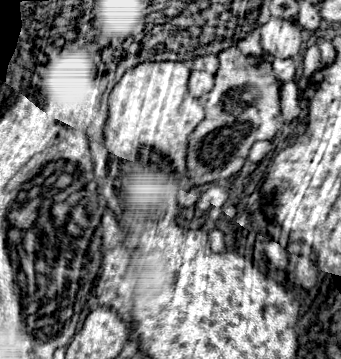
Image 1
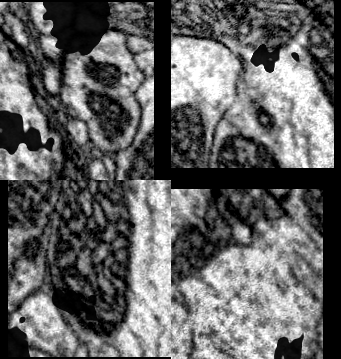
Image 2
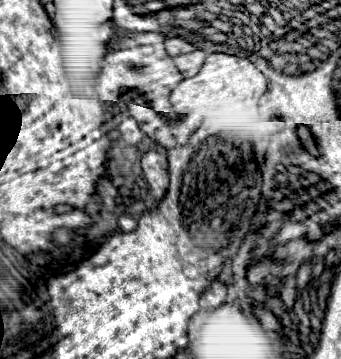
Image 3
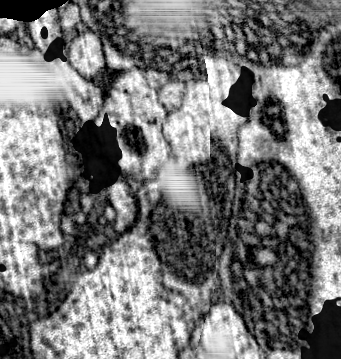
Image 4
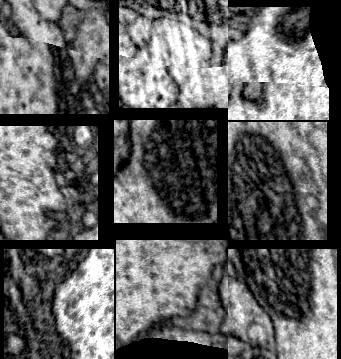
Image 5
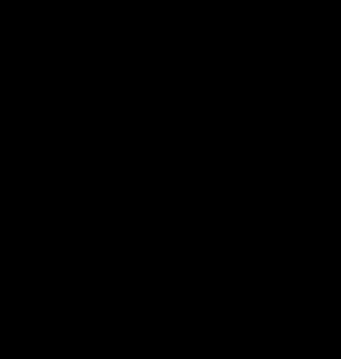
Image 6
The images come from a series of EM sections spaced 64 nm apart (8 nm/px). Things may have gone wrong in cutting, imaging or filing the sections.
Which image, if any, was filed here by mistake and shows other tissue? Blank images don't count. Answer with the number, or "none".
none

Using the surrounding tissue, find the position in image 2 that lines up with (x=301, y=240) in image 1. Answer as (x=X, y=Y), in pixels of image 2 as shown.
(x=189, y=220)

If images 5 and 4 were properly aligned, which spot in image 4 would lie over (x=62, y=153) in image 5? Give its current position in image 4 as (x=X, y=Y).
(x=70, y=188)

